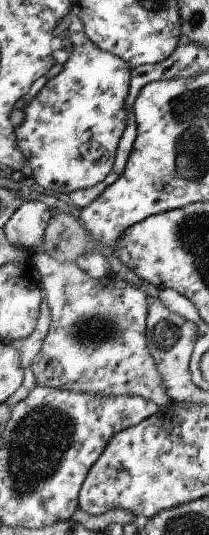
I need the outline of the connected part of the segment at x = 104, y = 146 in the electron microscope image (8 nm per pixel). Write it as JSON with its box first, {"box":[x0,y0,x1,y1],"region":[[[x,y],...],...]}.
{"box":[16,32,133,197],"region":[[[84,32],[65,34],[60,38],[59,42],[71,50],[71,55],[63,64],[62,71],[49,79],[40,92],[32,98],[32,102],[25,106],[23,110],[24,118],[21,124],[16,127],[16,135],[18,148],[21,150],[21,153],[25,155],[28,168],[32,168],[32,177],[36,180],[37,184],[51,190],[52,193],[58,196],[67,197],[69,194],[72,194],[72,192],[76,192],[76,190],[88,190],[88,188],[100,184],[100,182],[110,174],[116,158],[118,142],[120,142],[120,138],[122,138],[122,134],[124,134],[124,130],[126,130],[125,102],[129,96],[133,76],[132,68],[125,59],[109,51],[102,50],[101,47],[99,47],[97,43],[94,43]]]}

